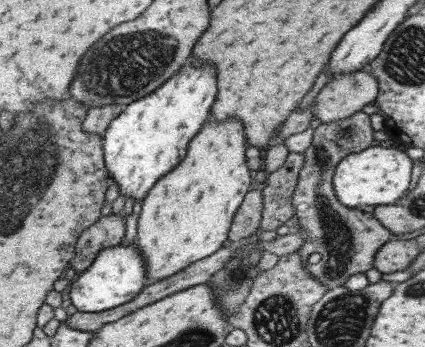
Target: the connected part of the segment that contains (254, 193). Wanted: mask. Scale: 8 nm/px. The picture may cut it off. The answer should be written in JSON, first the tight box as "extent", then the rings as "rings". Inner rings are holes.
{"extent":[228,190,264,244],"rings":[[[249,190],[235,212],[228,233],[228,240],[234,244],[250,237],[258,230],[262,218],[264,195],[260,190]]]}

